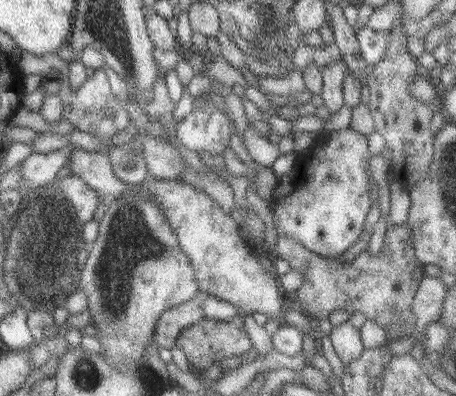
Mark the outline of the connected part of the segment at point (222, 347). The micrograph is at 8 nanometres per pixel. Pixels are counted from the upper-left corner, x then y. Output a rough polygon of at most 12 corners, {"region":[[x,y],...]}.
{"region":[[242,318],[199,320],[174,346],[201,374],[251,343]]}

